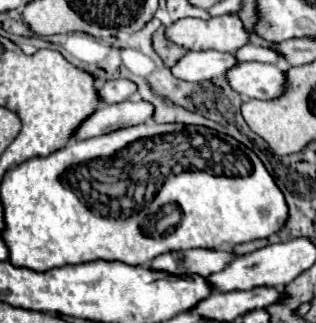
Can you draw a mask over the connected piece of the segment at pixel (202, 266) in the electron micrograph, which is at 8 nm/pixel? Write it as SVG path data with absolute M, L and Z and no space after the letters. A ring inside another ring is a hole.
M188 249L188 251L172 251L156 257L150 265L154 271L166 271L172 275L202 275L216 273L232 261L232 253L228 251L208 251L208 249Z

